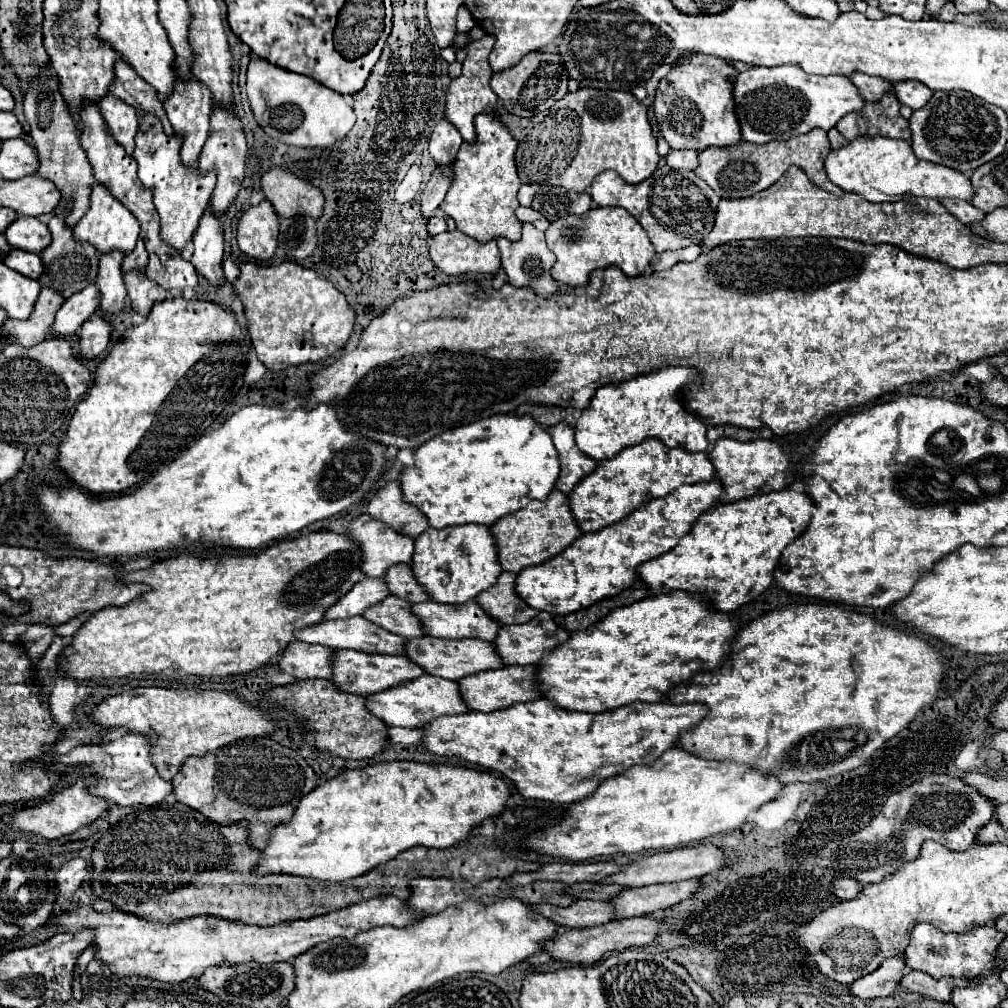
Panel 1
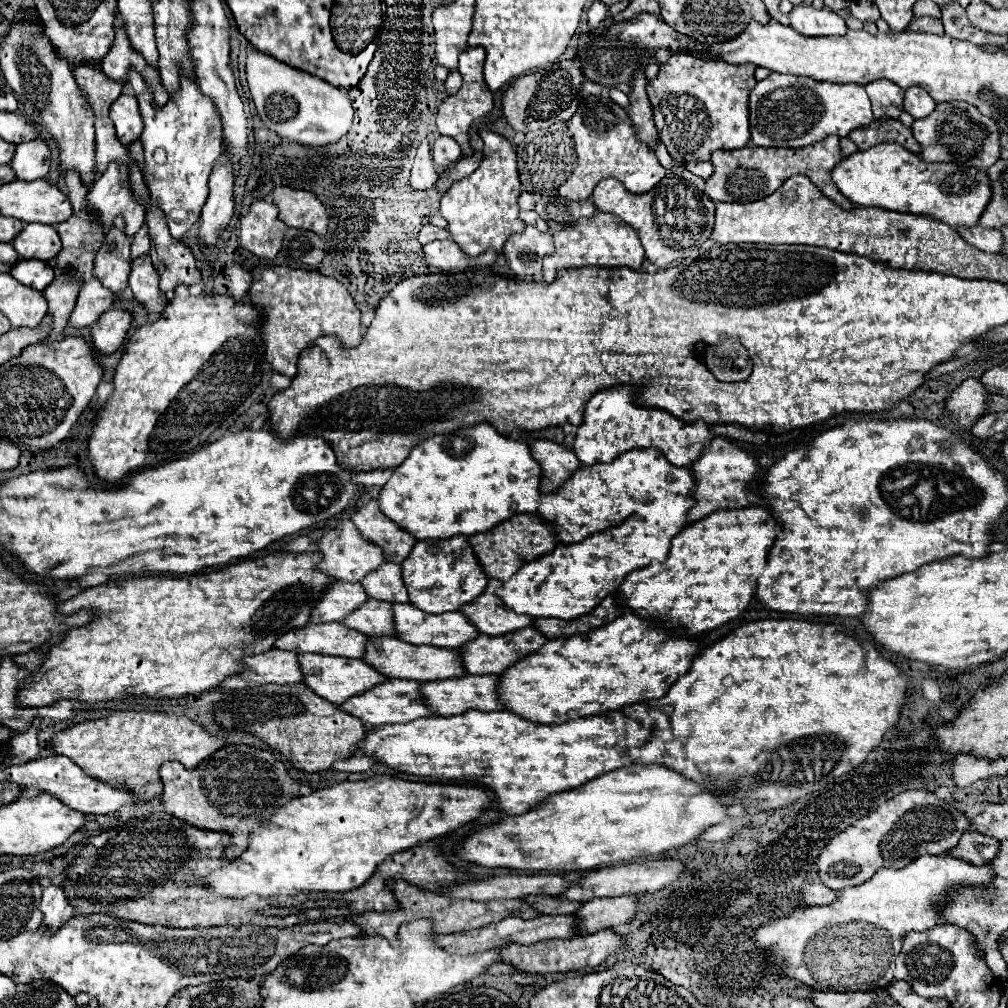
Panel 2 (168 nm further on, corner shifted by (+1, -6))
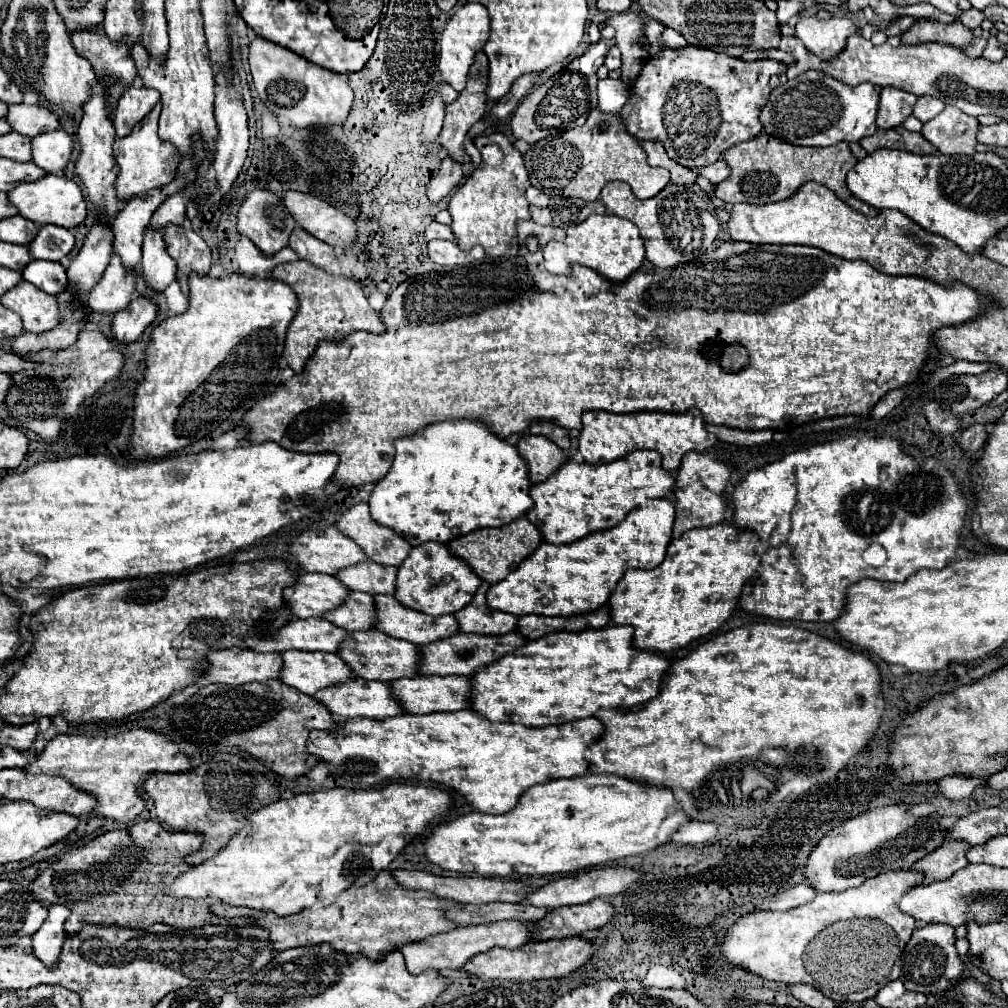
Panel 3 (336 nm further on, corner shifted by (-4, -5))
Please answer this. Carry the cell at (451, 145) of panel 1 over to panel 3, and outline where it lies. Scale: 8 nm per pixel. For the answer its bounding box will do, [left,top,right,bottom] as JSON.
[426,156,460,202]

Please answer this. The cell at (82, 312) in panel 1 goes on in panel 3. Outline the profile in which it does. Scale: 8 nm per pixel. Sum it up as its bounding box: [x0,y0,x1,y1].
[88,256,136,314]

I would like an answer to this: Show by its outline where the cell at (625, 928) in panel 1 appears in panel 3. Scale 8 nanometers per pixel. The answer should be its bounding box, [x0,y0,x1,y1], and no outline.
[462,938,592,982]

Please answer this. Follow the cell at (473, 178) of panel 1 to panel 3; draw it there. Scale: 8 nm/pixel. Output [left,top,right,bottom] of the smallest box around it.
[448,132,530,258]

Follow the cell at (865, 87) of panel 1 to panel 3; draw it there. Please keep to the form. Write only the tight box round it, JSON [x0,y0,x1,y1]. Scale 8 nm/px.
[876,86,918,130]

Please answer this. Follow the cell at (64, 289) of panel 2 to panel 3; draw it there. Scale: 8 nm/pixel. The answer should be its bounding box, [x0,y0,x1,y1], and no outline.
[68,222,112,298]

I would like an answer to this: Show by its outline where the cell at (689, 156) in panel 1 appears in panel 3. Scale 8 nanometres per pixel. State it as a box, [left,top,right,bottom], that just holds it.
[698,158,730,184]

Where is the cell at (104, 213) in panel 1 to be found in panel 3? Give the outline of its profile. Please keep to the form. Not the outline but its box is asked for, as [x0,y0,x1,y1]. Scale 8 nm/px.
[114,102,182,202]

